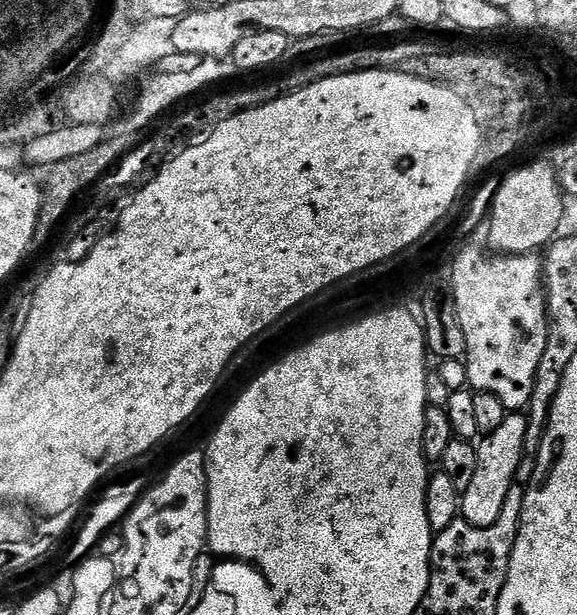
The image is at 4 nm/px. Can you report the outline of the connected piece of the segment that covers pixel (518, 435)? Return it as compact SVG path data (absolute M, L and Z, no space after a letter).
M509 413L506 414L503 425L499 425L499 429L488 432L480 440L477 447L475 477L461 495L459 512L460 518L470 523L472 527L490 527L495 525L495 521L499 521L499 513L503 513L507 493L515 487L513 478L521 471L521 460L526 452L525 437L528 428L529 421L524 414Z

